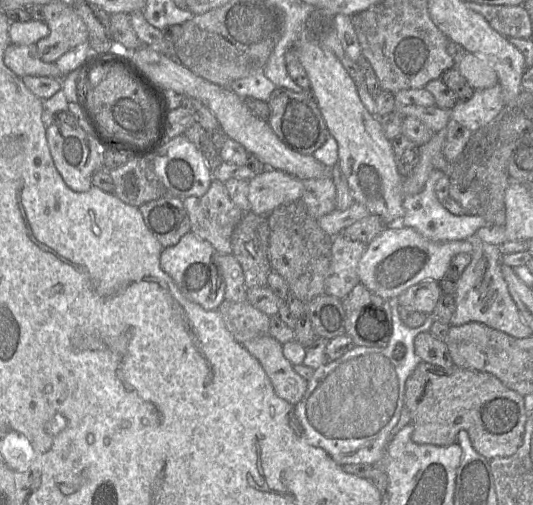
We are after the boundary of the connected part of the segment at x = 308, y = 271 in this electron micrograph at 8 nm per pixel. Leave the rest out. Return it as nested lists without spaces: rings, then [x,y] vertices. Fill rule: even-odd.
[[[300,200],[287,203],[267,215],[270,236],[268,256],[273,271],[287,282],[290,292],[303,303],[325,294],[333,237],[326,234]]]

